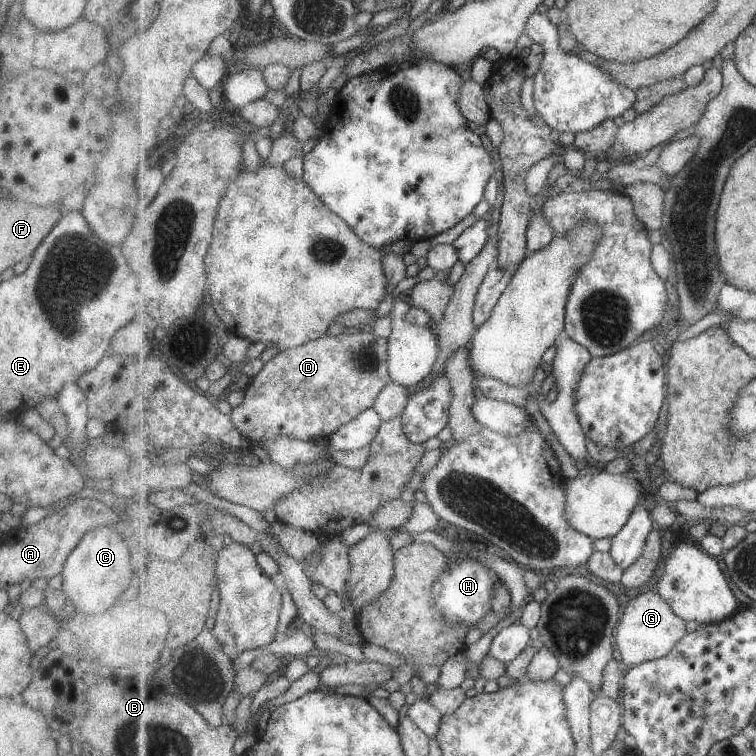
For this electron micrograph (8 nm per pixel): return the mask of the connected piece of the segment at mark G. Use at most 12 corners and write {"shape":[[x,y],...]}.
{"shape":[[655,590],[626,606],[616,629],[628,669],[665,657],[688,634]]}

